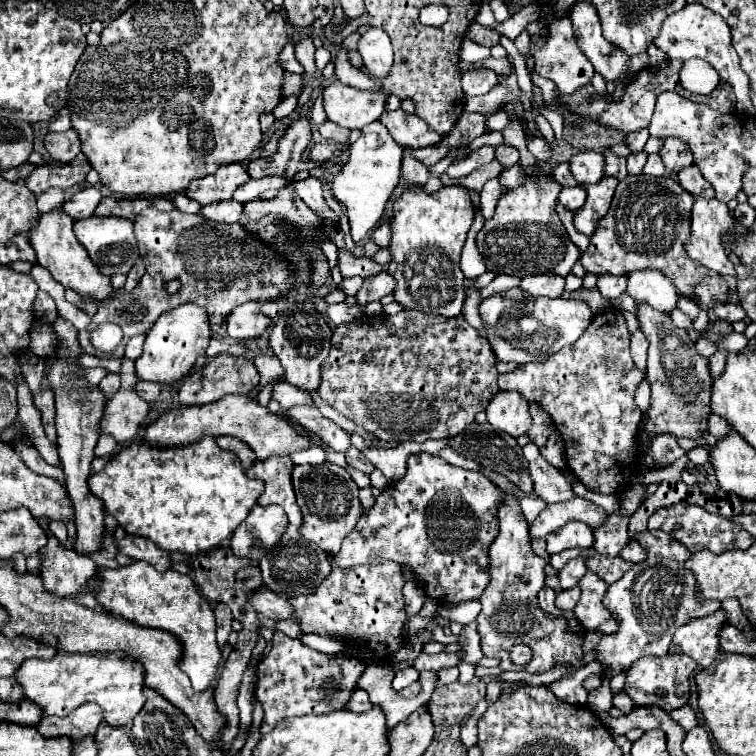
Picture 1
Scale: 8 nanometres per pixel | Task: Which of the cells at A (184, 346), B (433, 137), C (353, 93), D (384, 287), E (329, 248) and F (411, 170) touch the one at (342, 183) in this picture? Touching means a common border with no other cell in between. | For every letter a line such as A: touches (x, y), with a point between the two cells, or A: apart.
A: apart
B: touches (390, 134)
C: touches (369, 123)
D: apart
E: apart
F: touches (401, 162)

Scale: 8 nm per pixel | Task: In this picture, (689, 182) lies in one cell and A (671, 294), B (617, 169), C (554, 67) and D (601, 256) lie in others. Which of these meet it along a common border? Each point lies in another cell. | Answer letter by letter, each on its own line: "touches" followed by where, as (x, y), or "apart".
A: apart
B: apart
C: apart
D: touches (684, 187)

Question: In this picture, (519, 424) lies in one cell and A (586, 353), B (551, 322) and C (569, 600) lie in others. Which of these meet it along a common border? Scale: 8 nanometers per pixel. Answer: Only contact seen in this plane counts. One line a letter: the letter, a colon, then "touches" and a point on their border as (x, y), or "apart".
A: touches (519, 393)
B: apart
C: apart

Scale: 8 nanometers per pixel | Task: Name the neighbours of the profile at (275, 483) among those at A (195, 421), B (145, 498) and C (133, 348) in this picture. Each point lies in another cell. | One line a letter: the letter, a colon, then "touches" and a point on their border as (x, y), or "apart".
A: touches (272, 456)
B: touches (256, 478)
C: apart

